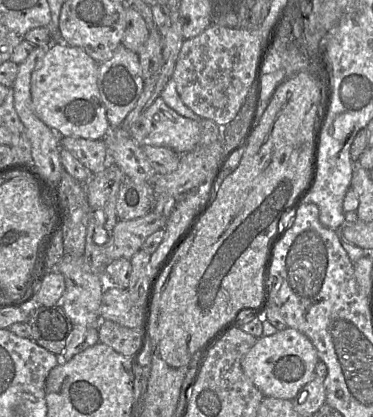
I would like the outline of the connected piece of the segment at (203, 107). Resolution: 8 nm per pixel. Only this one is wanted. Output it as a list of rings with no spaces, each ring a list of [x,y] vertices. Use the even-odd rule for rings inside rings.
[[[212,24],[196,37],[185,39],[179,52],[171,79],[176,84],[182,102],[198,116],[214,121],[220,127],[227,126],[238,114],[250,90],[254,86],[261,58],[257,55],[263,37],[257,37],[243,28]]]

